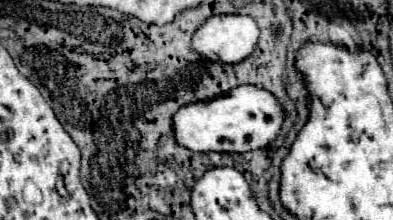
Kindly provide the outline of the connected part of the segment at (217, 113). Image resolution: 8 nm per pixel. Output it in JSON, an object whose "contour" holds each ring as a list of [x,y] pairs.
{"contour":[[[241,85],[227,95],[179,107],[179,111],[173,115],[173,133],[175,141],[191,151],[245,153],[269,145],[277,137],[283,117],[285,115],[279,101],[269,91]]]}

